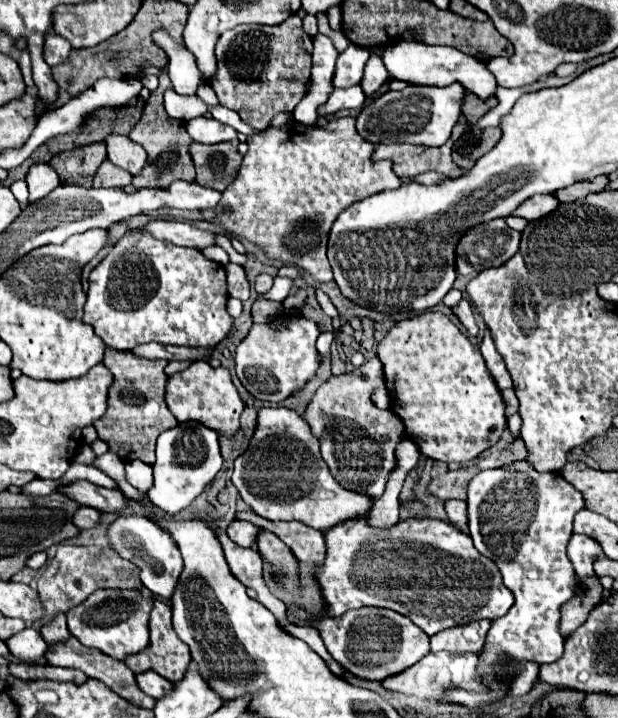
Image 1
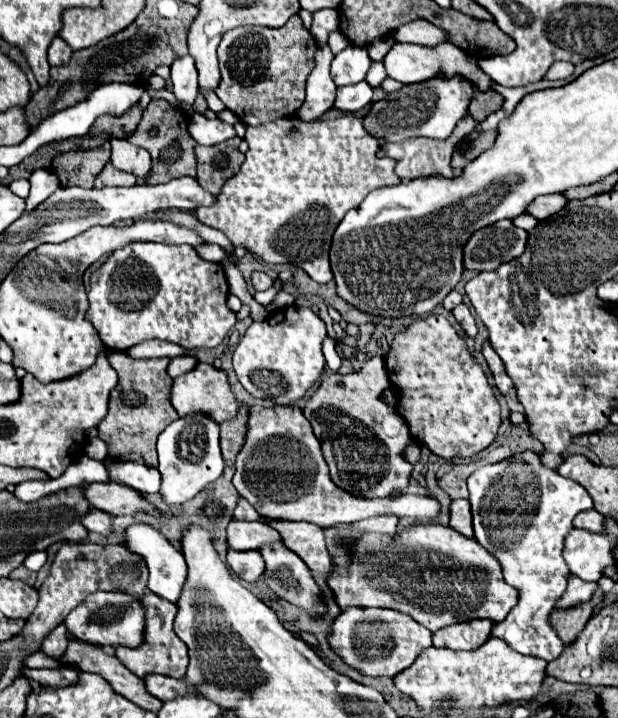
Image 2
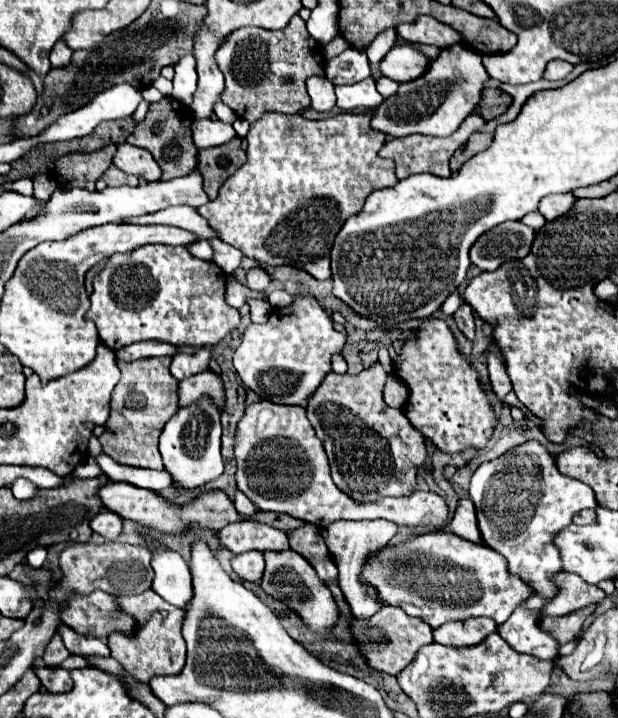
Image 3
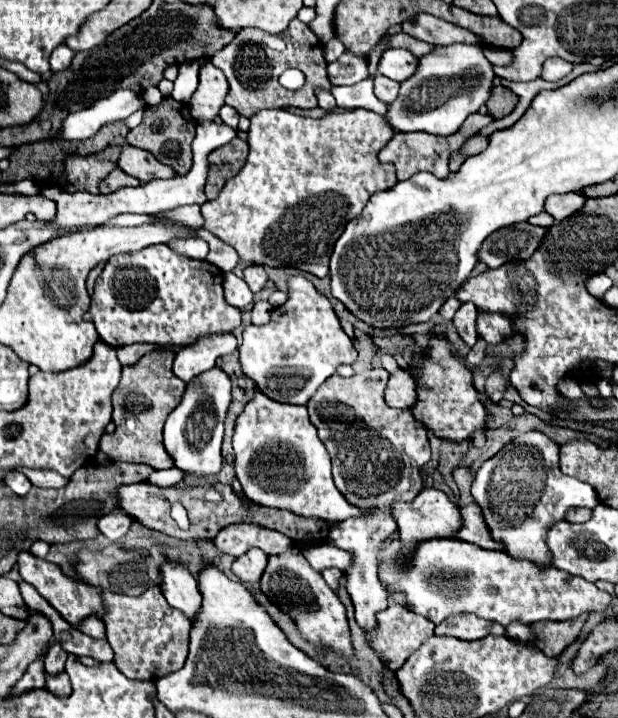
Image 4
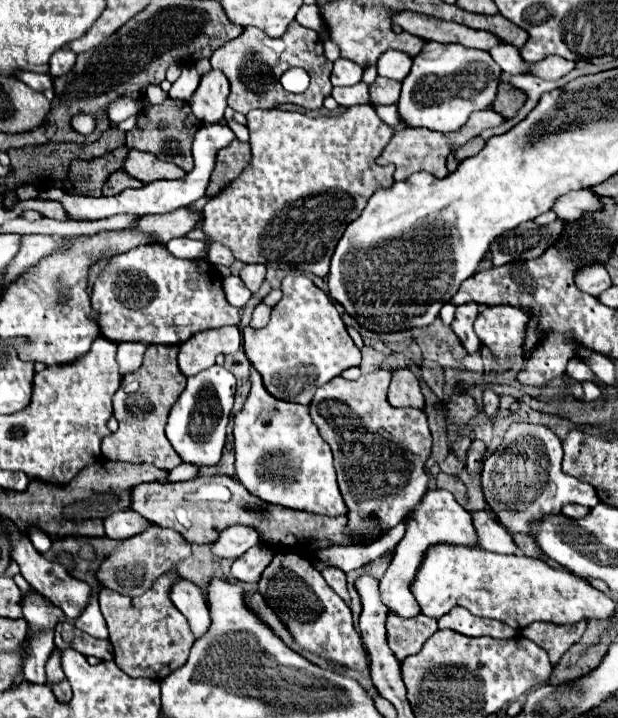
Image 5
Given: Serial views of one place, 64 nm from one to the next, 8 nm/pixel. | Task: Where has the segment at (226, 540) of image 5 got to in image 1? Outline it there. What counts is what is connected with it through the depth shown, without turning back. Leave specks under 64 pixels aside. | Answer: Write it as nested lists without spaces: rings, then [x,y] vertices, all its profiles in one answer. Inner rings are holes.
[[[234,520],[234,522],[228,526],[228,530],[226,530],[226,532],[228,532],[230,540],[234,540],[236,544],[240,544],[240,546],[248,548],[248,546],[252,546],[252,544],[256,542],[256,536],[258,536],[260,528],[258,528],[258,526],[254,526],[252,522]]]

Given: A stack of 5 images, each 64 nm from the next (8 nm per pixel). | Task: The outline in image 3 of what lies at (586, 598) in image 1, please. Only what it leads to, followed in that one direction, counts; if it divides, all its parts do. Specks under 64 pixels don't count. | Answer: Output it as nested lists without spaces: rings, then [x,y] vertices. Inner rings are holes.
[[[582,608],[580,612],[572,612],[568,616],[560,616],[558,618],[558,642],[566,644],[570,640],[576,640],[578,634],[582,632],[584,618],[588,614],[592,614],[592,612],[594,612],[594,608]]]

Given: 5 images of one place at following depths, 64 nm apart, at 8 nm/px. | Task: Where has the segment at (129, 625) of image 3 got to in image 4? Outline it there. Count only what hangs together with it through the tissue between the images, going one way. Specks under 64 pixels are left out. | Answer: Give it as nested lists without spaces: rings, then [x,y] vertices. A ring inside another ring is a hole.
[[[20,552],[20,554],[18,554],[18,568],[22,568],[22,570],[20,570],[22,580],[28,582],[28,584],[32,584],[32,586],[60,612],[60,616],[62,616],[68,624],[72,624],[72,626],[78,628],[88,616],[98,616],[100,620],[104,620],[106,606],[104,606],[104,600],[102,600],[98,588],[80,584],[78,580],[64,576],[56,564],[46,562],[46,560],[36,560],[30,552]]]

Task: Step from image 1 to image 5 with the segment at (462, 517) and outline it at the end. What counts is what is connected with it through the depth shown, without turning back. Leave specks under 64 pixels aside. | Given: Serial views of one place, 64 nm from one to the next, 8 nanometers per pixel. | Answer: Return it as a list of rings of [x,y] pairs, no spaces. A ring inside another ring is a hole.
[[[486,510],[472,512],[472,526],[476,528],[480,548],[490,552],[500,552],[500,554],[516,552],[516,544],[512,542],[510,534],[500,524],[496,524]]]

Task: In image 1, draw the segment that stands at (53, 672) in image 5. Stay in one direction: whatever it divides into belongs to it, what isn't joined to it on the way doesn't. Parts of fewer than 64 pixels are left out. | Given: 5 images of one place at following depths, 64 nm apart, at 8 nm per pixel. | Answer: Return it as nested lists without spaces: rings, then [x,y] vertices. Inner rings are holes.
[[[58,614],[52,622],[44,624],[44,630],[42,630],[42,636],[48,644],[54,644],[54,642],[60,642],[64,640],[66,636],[70,636],[68,628],[66,628],[66,614]]]

